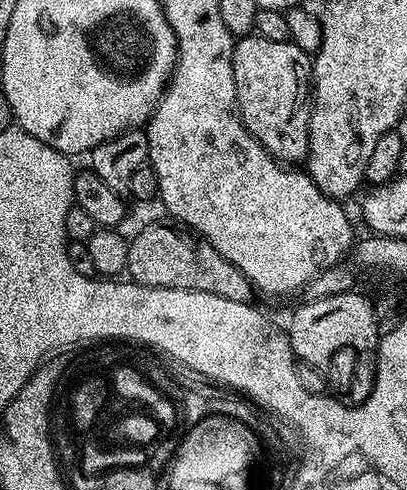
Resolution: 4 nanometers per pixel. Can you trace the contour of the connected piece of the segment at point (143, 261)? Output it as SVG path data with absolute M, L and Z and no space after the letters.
M149 224L137 237L129 240L127 276L132 283L152 288L215 294L219 298L231 298L231 302L244 304L254 299L253 283L231 262L227 262L227 258L223 258L223 254L219 254L211 242L192 230L169 224Z

